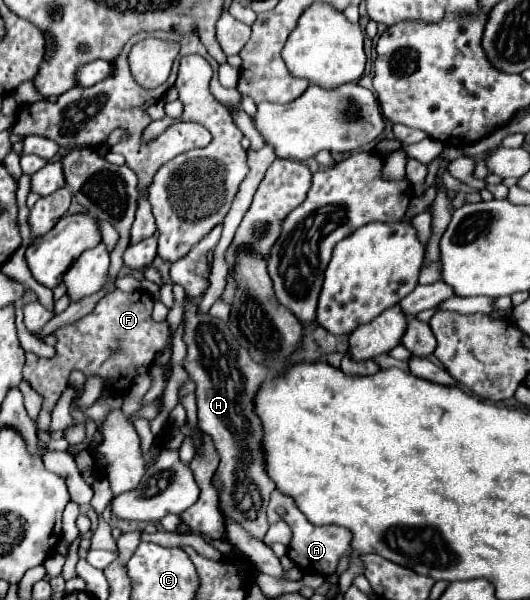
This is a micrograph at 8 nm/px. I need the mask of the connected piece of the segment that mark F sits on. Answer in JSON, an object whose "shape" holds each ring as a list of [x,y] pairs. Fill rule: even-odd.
{"shape":[[[112,288],[104,298],[98,300],[96,308],[90,314],[54,332],[58,338],[58,344],[56,344],[58,354],[54,358],[48,360],[36,354],[26,354],[24,380],[42,398],[42,408],[36,418],[38,428],[48,430],[52,408],[60,398],[62,390],[66,388],[66,382],[72,370],[82,370],[86,376],[98,374],[106,382],[110,382],[114,388],[122,390],[136,376],[144,374],[146,368],[150,368],[158,350],[162,350],[170,342],[168,322],[154,322],[150,314],[152,314],[152,298],[148,292],[138,290],[132,294],[126,294],[118,288]],[[114,346],[120,346],[120,350],[112,352]]]}

